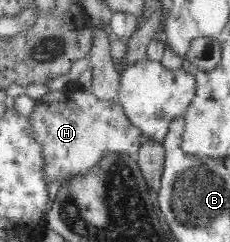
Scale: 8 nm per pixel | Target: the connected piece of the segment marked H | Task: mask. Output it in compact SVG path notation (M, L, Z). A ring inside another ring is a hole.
M63 88L48 92L37 100L29 117L37 142L42 146L47 183L53 183L54 181L62 183L63 178L67 178L71 174L85 174L107 152L131 155L136 159L144 139L142 132L128 119L124 106L119 100L100 100L90 90L69 91Z

